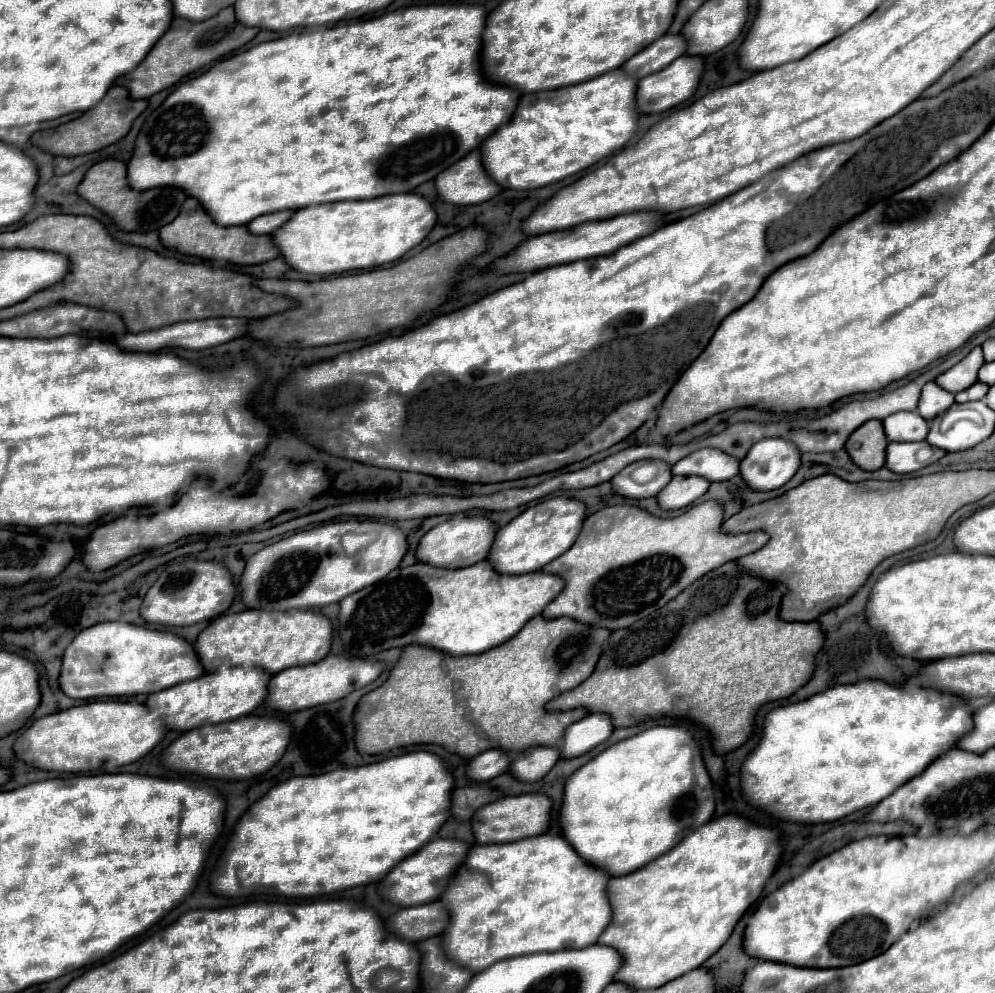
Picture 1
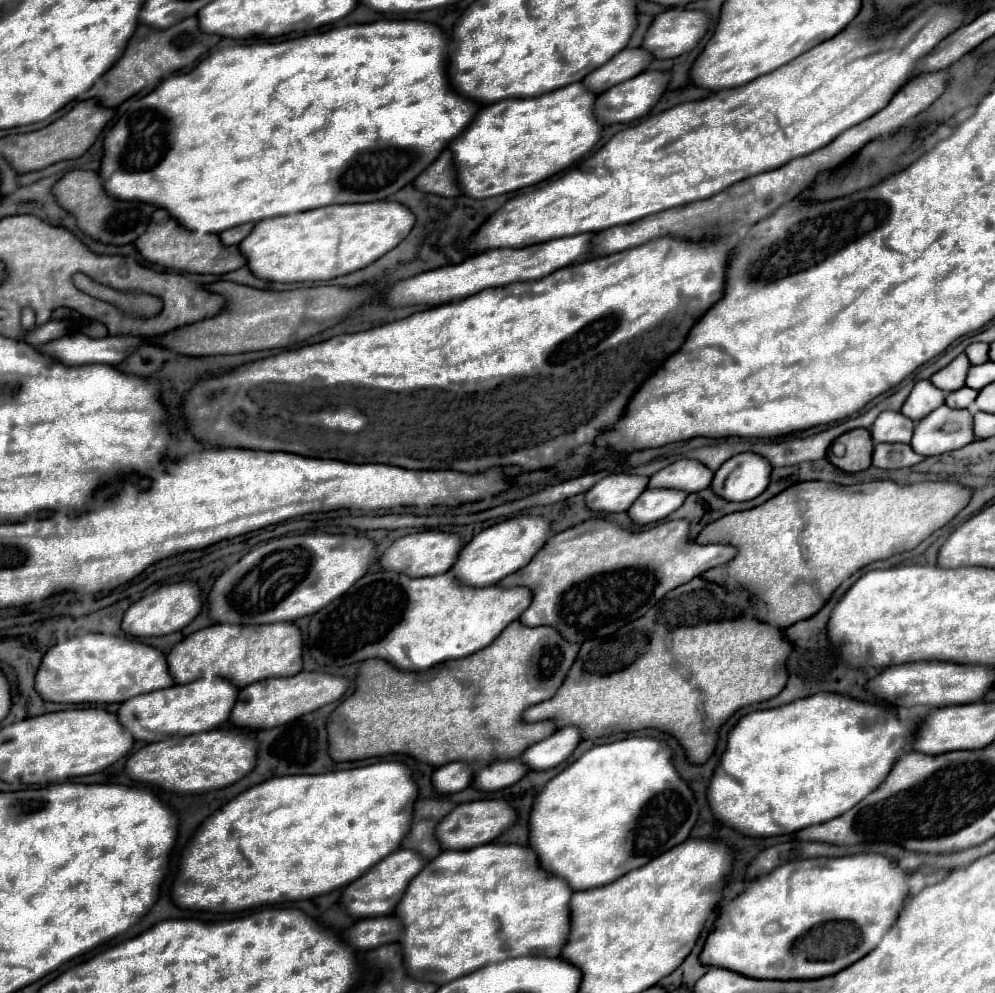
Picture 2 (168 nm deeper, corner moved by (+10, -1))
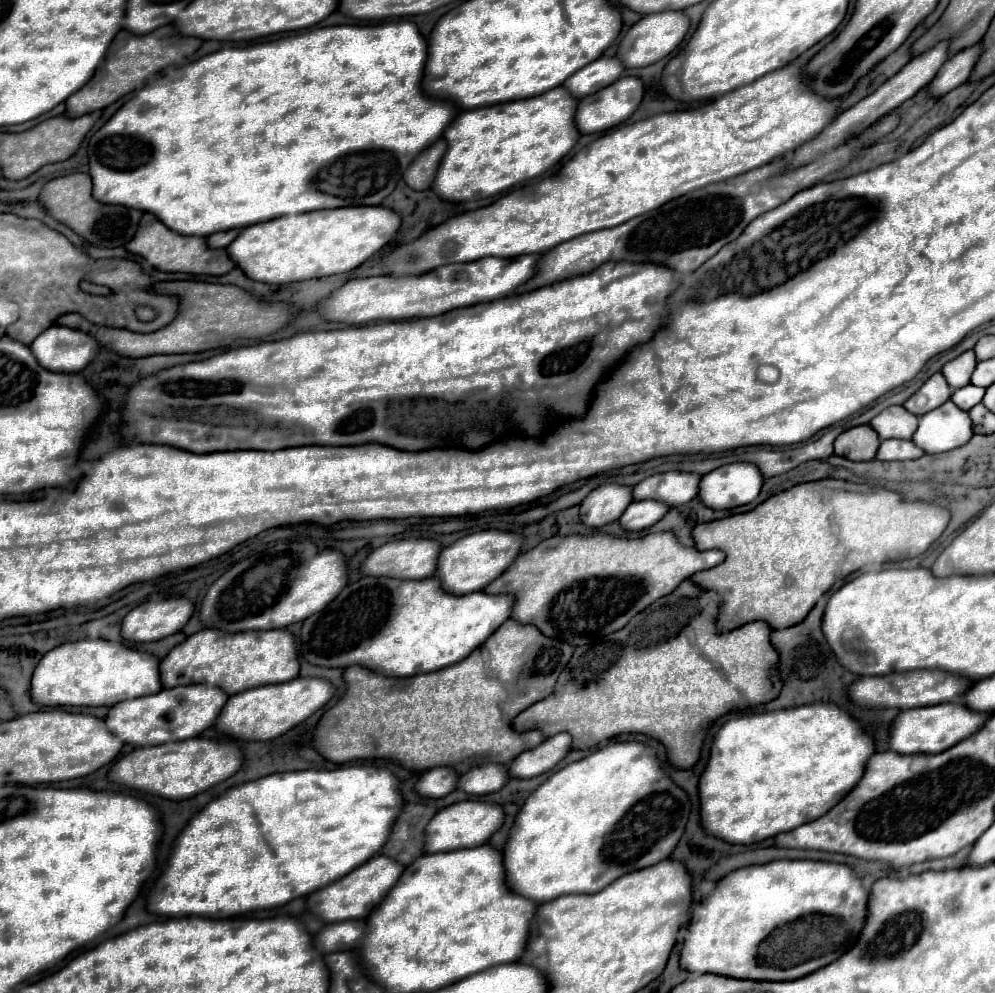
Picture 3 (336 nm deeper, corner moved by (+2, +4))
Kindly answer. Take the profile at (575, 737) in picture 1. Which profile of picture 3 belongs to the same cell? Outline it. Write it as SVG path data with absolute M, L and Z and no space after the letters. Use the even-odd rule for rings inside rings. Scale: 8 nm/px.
M556 734L552 738L546 738L542 744L538 744L532 750L522 752L512 764L508 766L510 778L534 778L548 770L552 770L568 752L570 748L570 736L568 734Z

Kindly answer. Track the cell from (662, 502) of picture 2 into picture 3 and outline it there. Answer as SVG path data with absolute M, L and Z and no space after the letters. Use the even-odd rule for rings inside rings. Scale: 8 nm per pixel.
M640 500L632 502L626 510L624 516L620 516L620 526L628 532L642 532L656 524L664 514L668 512L668 506L656 500Z

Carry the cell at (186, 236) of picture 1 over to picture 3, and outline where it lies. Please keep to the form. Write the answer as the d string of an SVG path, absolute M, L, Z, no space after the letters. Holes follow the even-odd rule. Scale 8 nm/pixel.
M144 214L136 236L124 244L130 254L138 254L148 264L160 272L186 272L186 274L204 274L204 276L222 276L234 268L234 262L224 250L210 250L202 236L182 236L166 228L156 216Z

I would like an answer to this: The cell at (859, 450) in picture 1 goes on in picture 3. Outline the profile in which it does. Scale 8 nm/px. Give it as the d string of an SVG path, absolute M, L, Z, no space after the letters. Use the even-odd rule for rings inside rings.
M856 426L842 432L834 442L834 454L854 462L872 460L878 452L880 438L870 426Z

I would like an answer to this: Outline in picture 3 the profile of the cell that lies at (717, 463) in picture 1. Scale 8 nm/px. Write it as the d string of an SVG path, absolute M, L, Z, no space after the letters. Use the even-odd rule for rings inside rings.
M686 472L654 474L632 488L632 500L660 500L670 508L678 508L698 494L700 478Z

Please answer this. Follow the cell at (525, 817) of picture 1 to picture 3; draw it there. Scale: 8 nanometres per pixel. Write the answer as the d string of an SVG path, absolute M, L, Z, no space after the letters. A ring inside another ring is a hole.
M466 800L466 802L456 802L448 808L442 808L440 812L436 812L436 818L432 818L428 822L428 828L426 828L426 836L428 840L424 842L424 850L426 852L448 852L448 850L460 850L460 848L474 848L474 846L480 846L484 844L504 822L504 810L496 804L490 804L490 802L478 802L478 800Z

